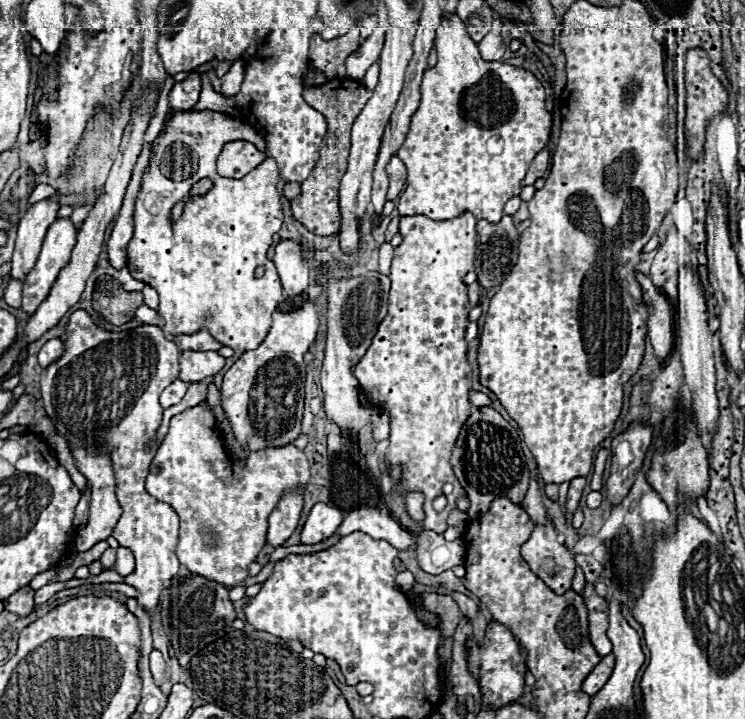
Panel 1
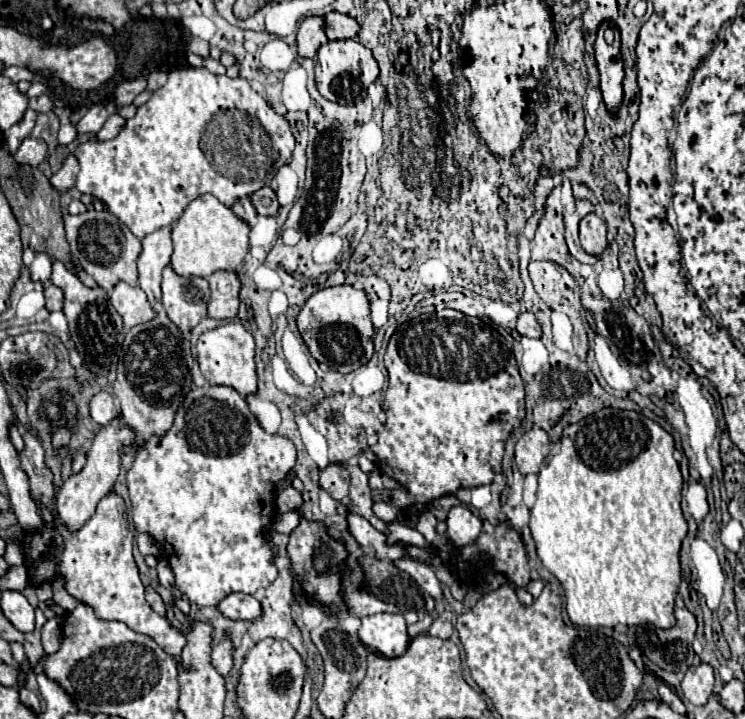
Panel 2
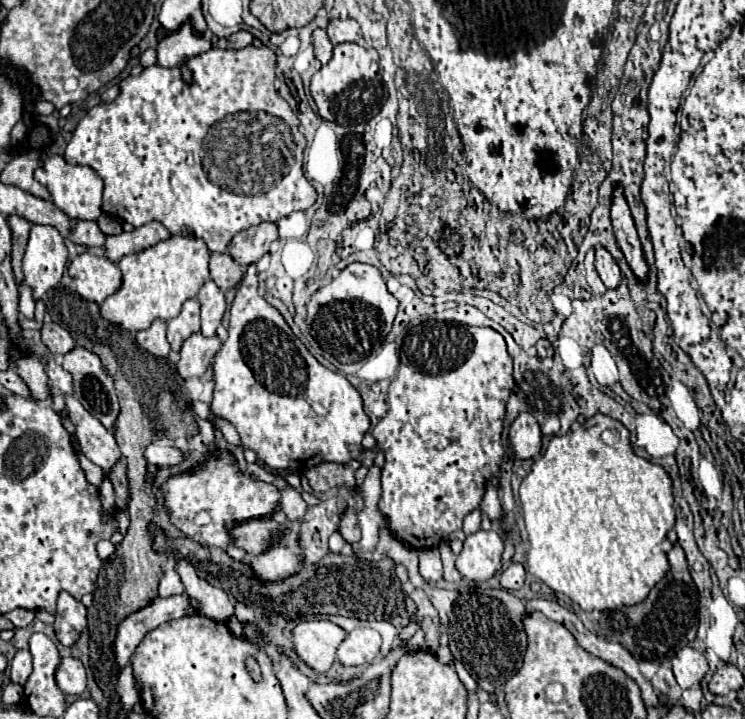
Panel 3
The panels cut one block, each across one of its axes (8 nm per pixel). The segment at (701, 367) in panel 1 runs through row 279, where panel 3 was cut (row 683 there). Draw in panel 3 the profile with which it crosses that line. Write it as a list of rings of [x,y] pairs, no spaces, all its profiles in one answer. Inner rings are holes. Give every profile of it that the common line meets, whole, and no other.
[[[684,646],[674,658],[672,658],[672,672],[682,688],[690,688],[698,684],[704,674],[708,672],[708,660],[700,650],[694,650],[690,646]]]

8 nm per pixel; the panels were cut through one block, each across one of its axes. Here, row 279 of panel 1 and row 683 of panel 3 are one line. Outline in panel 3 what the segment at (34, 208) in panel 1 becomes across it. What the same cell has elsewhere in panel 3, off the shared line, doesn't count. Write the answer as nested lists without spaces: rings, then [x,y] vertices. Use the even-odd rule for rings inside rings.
[[[18,650],[14,660],[12,660],[12,670],[10,670],[10,678],[14,684],[24,686],[28,676],[32,674],[32,654],[30,650]]]

